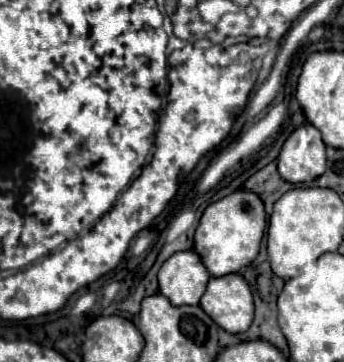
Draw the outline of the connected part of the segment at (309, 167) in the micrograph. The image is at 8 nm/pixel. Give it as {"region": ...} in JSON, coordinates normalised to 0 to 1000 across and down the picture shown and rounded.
{"region":[[[881,343],[846,365],[811,420],[805,470],[823,497],[852,508],[927,492],[945,475],[945,398],[933,365],[904,343]]]}

